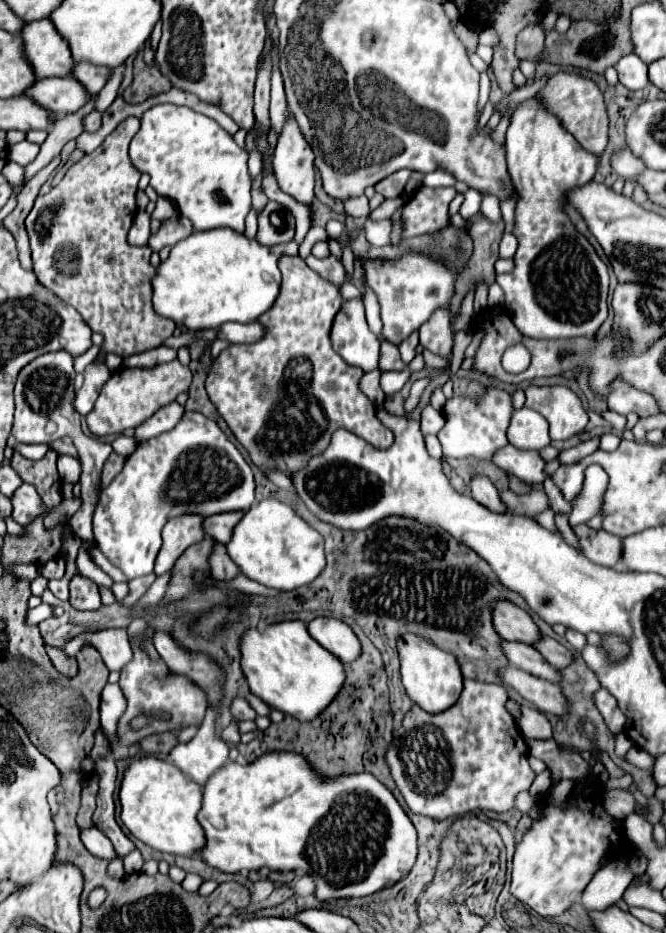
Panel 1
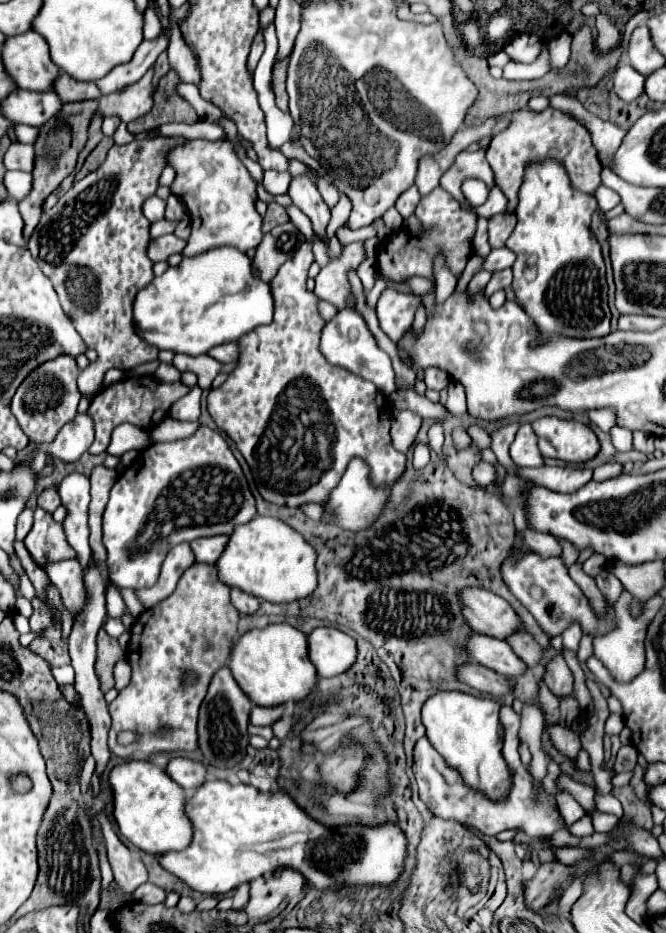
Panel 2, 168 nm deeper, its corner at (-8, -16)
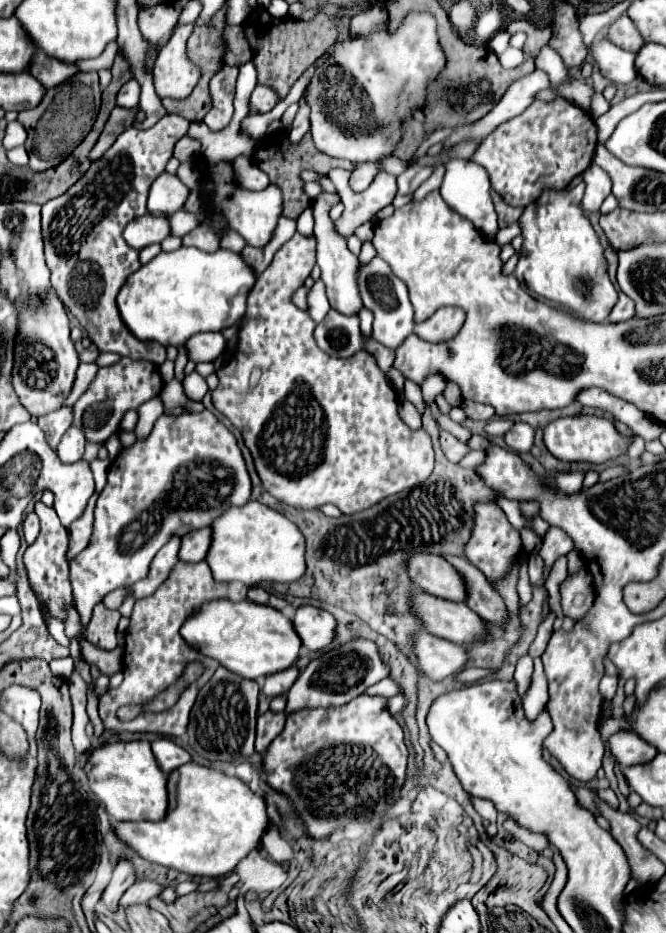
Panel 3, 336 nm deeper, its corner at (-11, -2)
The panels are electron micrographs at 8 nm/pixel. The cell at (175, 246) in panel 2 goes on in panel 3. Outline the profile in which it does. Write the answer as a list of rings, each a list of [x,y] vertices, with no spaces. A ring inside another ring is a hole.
[[[152,214],[132,220],[124,230],[126,242],[136,250],[142,250],[150,244],[160,244],[168,236],[170,236],[170,222],[166,218],[156,218]]]

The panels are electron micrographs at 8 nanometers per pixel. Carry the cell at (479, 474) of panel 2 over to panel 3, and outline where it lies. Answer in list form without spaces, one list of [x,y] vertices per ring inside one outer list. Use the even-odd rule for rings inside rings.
[[[440,428],[440,446],[442,446],[442,452],[446,454],[446,458],[450,462],[460,462],[468,452],[470,448],[466,444],[462,444],[460,440],[456,440],[450,432],[446,432],[444,428]]]

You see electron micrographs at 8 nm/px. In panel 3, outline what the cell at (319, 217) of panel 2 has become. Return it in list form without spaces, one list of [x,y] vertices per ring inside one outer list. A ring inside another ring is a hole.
[[[320,192],[314,198],[314,238],[318,242],[316,246],[316,258],[318,258],[318,266],[322,270],[322,280],[326,284],[326,294],[328,300],[332,304],[332,308],[336,308],[342,314],[358,314],[358,310],[362,308],[362,298],[360,298],[360,290],[358,290],[358,270],[360,260],[348,250],[346,246],[346,238],[342,238],[342,234],[338,234],[334,230],[334,220],[330,218],[330,208],[336,206],[340,202],[338,194],[328,194],[328,192]]]

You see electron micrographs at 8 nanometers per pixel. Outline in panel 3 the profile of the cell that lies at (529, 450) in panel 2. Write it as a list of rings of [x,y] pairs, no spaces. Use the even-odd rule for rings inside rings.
[[[516,422],[512,426],[510,432],[506,432],[506,444],[510,446],[510,450],[522,454],[522,452],[530,452],[530,448],[534,446],[534,428],[526,422]]]

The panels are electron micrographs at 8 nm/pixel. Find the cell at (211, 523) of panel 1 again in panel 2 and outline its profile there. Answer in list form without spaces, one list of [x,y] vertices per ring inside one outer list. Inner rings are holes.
[[[211,536],[211,538],[199,538],[189,542],[195,562],[201,564],[215,564],[215,560],[219,560],[219,556],[223,554],[223,548],[227,546],[229,536]]]

